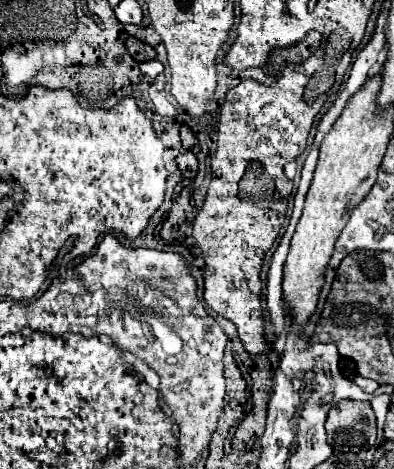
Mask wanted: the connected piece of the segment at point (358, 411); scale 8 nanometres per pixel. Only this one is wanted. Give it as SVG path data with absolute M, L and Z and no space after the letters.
M340 400L326 420L328 444L338 452L368 450L376 442L376 416L368 402Z

